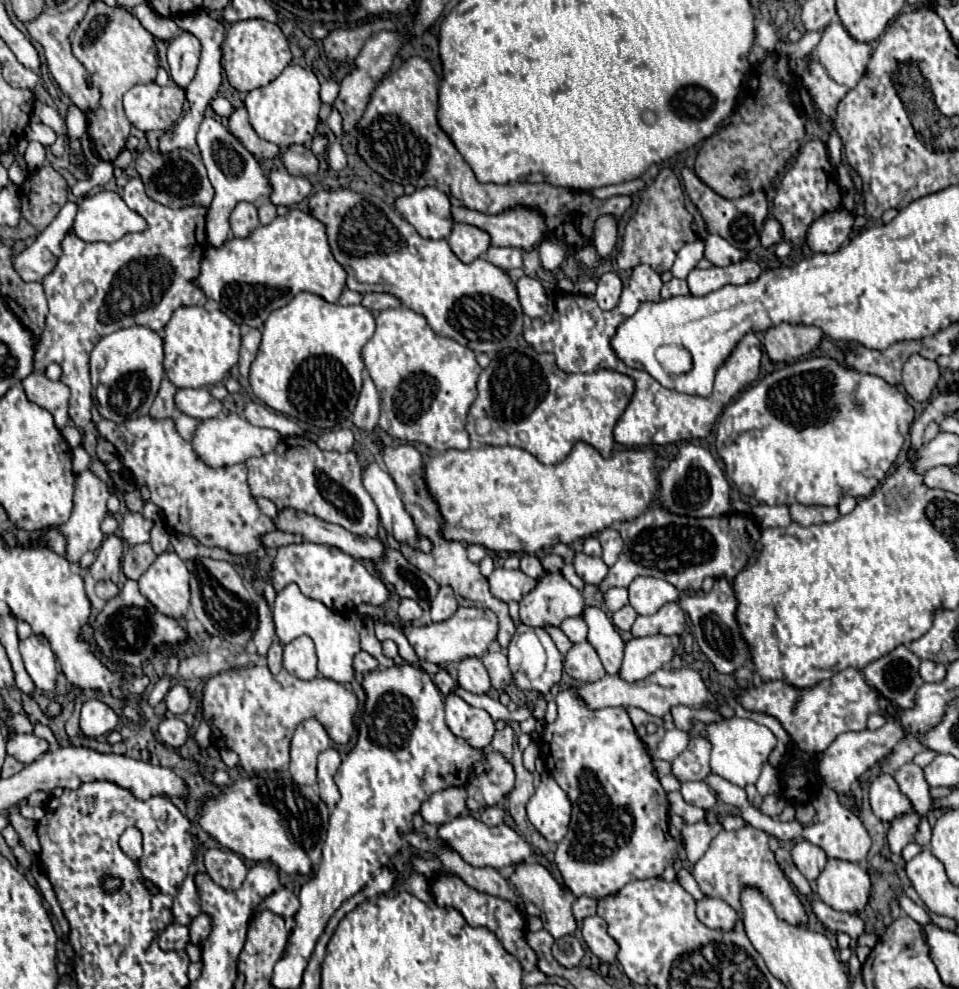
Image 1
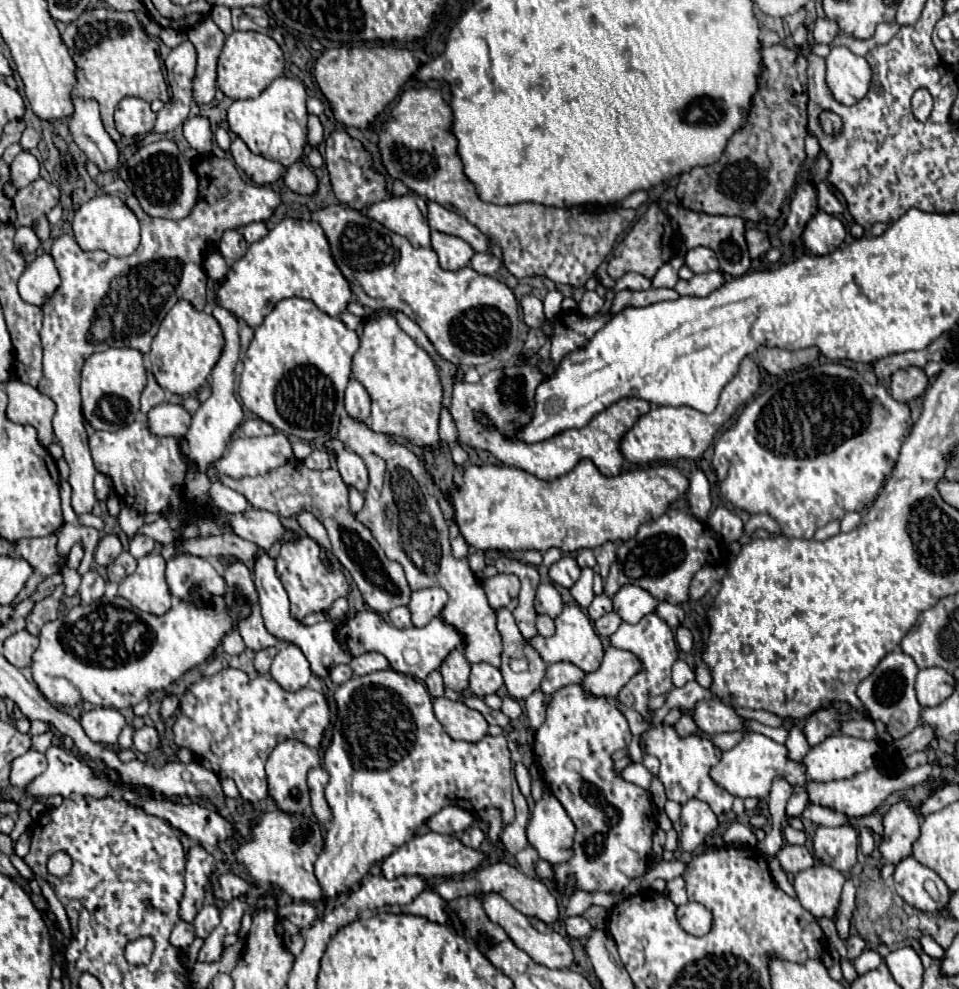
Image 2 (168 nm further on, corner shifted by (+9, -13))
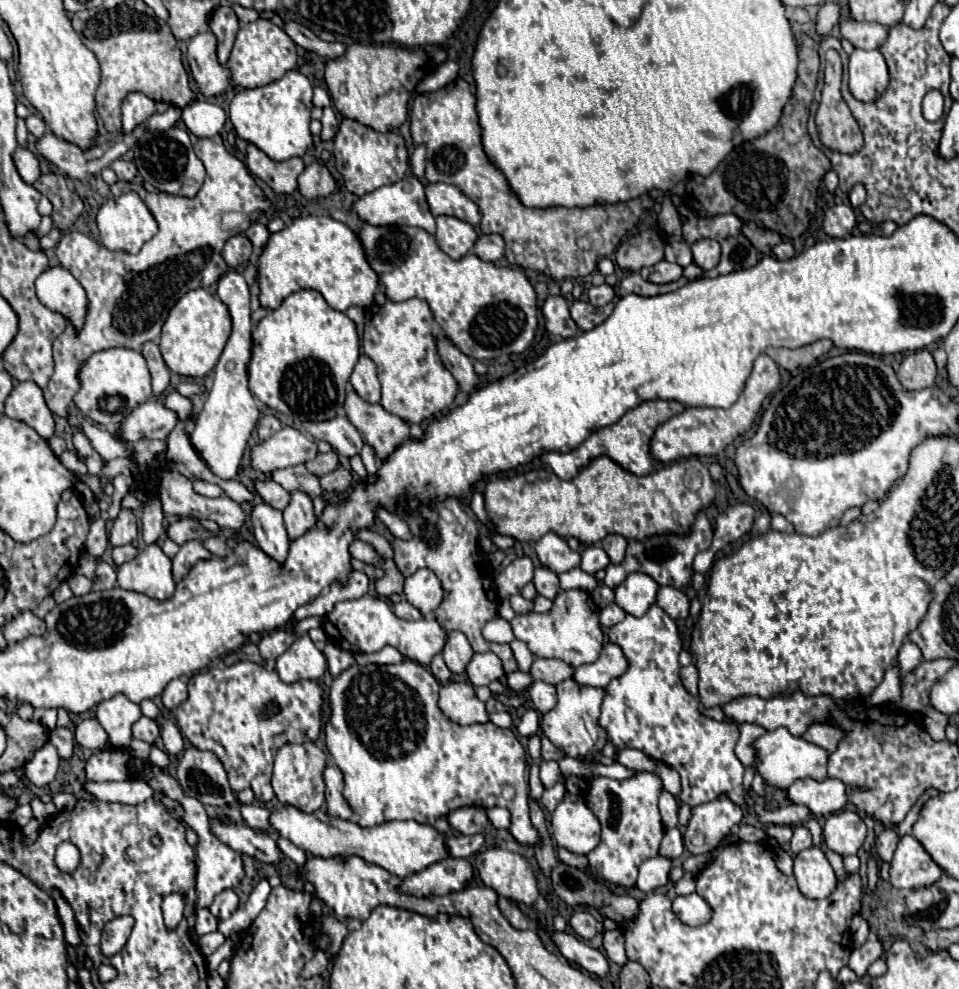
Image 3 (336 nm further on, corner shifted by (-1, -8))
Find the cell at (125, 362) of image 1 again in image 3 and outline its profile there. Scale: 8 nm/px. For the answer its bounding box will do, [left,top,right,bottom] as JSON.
[73,348,151,430]

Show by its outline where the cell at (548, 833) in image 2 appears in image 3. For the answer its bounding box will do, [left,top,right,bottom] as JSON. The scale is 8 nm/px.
[551,794,601,854]

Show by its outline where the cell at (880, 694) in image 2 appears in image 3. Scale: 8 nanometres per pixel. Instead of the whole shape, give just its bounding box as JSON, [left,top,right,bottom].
[897,640,921,676]

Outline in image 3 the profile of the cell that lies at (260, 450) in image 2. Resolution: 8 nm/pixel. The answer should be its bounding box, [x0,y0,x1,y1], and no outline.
[251,426,317,474]

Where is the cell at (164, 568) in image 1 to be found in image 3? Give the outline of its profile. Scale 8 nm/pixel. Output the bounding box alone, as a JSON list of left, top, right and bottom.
[117,544,175,600]

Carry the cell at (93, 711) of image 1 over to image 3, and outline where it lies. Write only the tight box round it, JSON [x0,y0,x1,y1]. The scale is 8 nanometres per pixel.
[97,694,141,748]

